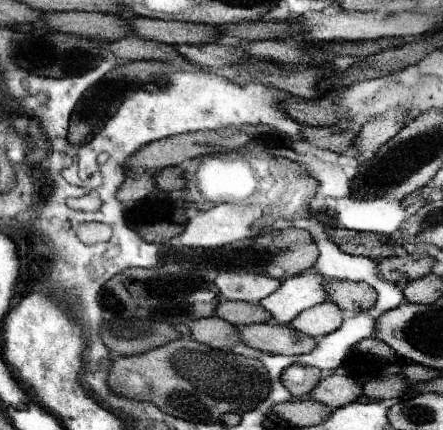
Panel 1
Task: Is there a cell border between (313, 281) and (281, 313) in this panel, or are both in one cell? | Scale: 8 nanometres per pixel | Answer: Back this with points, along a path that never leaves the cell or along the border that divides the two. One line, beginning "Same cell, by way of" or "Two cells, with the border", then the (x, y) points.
Same cell, by way of (294, 299)

